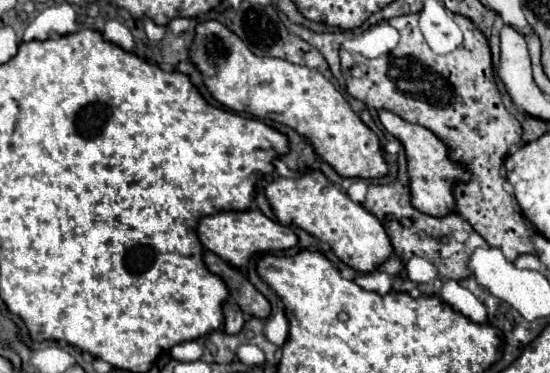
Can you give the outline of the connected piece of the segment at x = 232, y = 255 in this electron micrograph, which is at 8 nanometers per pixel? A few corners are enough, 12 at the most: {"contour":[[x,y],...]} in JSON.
{"contour":[[260,209],[200,219],[198,239],[242,273],[252,255],[298,243]]}

